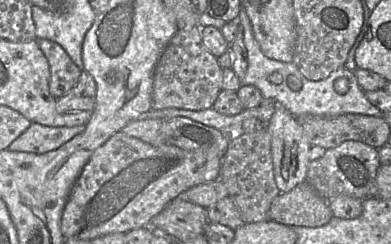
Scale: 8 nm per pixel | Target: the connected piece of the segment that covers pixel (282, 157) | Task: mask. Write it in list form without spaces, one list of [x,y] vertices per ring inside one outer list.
[[[278,106],[269,122],[274,177],[281,193],[304,183],[310,164],[309,143],[296,116]]]

